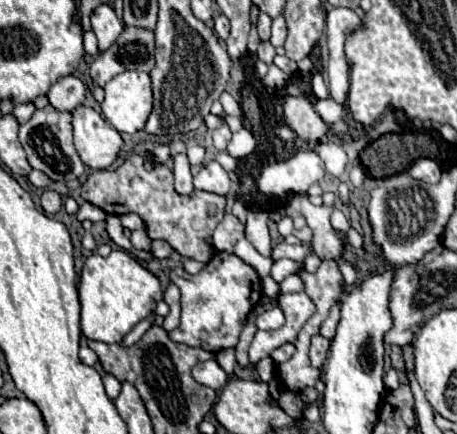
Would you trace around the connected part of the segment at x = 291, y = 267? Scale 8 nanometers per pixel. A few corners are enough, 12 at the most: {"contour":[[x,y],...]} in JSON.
{"contour":[[279,259],[271,267],[271,277],[283,281],[287,275],[301,273],[301,261]]}

